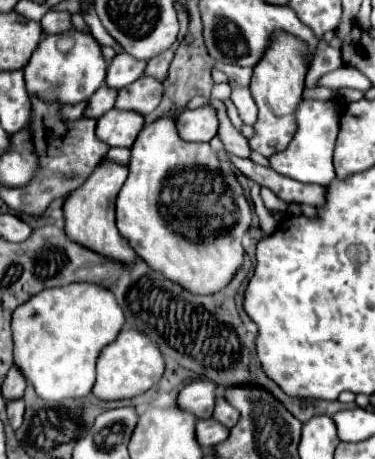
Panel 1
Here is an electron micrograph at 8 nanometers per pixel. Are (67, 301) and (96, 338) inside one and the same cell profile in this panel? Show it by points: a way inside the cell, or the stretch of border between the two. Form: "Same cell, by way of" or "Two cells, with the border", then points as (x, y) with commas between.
Same cell, by way of (75, 321)

